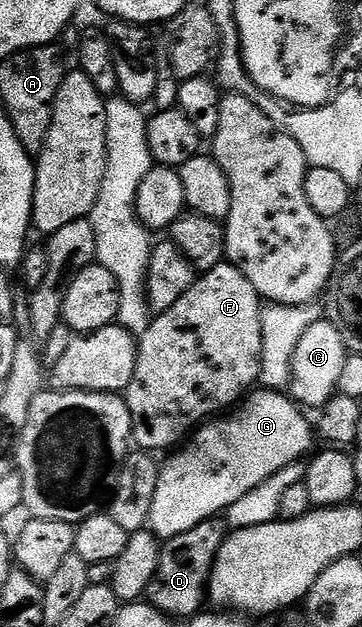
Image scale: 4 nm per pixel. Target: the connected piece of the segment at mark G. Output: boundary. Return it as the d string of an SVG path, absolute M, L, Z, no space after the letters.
M254 390L229 414L207 419L173 453L175 456L167 464L161 465L156 482L156 498L152 498L149 531L159 538L184 534L184 530L192 530L192 526L205 520L213 520L219 514L225 513L226 509L232 506L232 502L240 502L244 494L256 490L256 486L272 478L272 474L284 470L290 464L305 461L315 451L316 428L311 421L309 424L302 417L301 411L303 412L303 409L281 391Z

